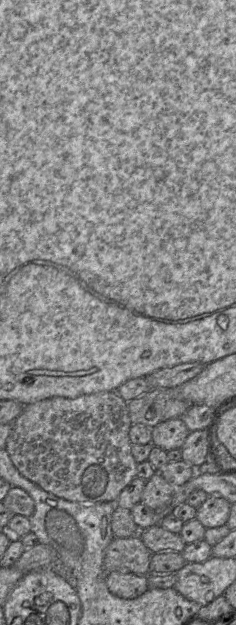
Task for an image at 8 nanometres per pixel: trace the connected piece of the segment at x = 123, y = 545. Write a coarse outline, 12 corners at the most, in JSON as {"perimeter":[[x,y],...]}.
{"perimeter":[[137,535],[114,538],[104,576],[150,573],[151,551]]}

